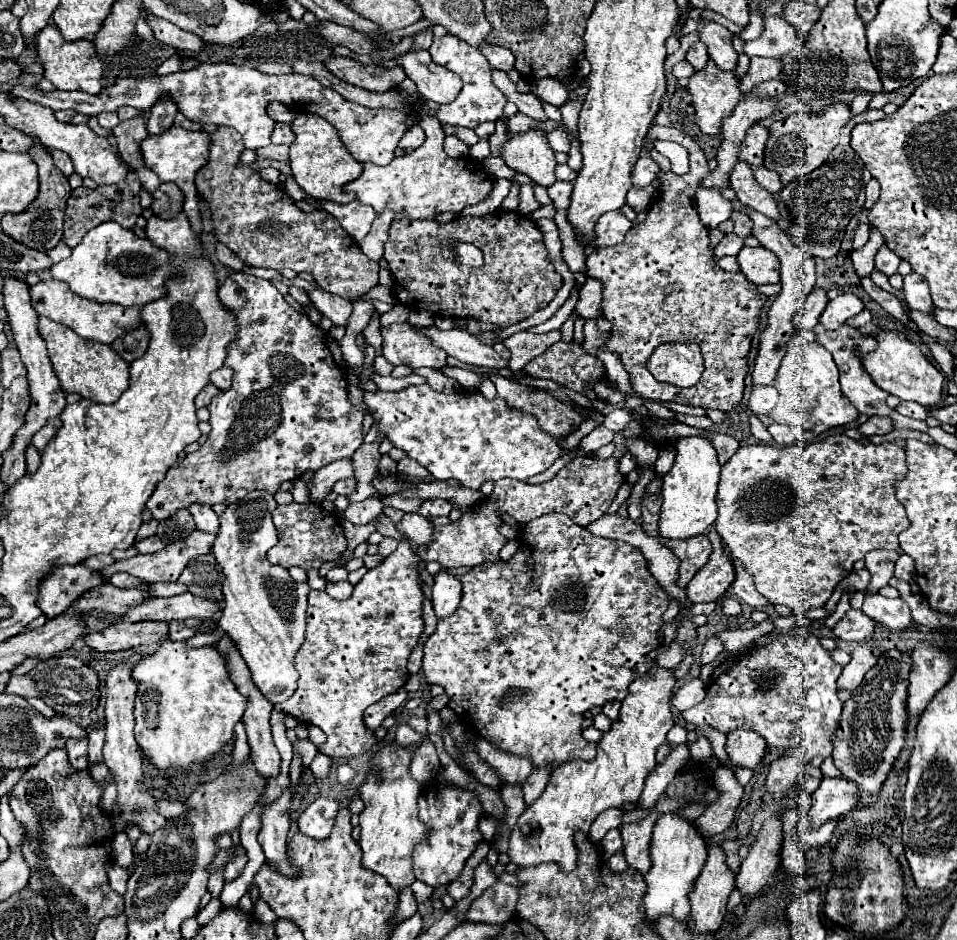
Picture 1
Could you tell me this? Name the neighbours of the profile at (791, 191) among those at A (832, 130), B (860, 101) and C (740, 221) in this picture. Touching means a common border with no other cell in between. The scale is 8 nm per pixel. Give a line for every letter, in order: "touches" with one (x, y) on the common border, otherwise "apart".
A: touches (827, 157)
B: touches (861, 112)
C: apart

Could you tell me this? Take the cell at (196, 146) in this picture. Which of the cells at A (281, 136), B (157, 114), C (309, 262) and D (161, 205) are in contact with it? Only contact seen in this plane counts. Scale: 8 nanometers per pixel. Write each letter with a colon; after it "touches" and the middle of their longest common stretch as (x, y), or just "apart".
A: apart
B: touches (162, 132)
C: touches (203, 167)
D: touches (180, 189)

